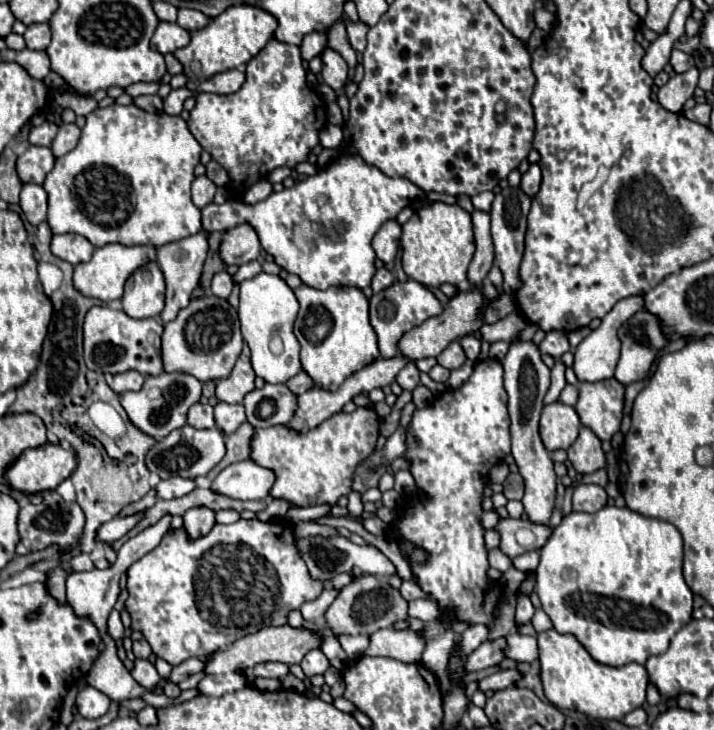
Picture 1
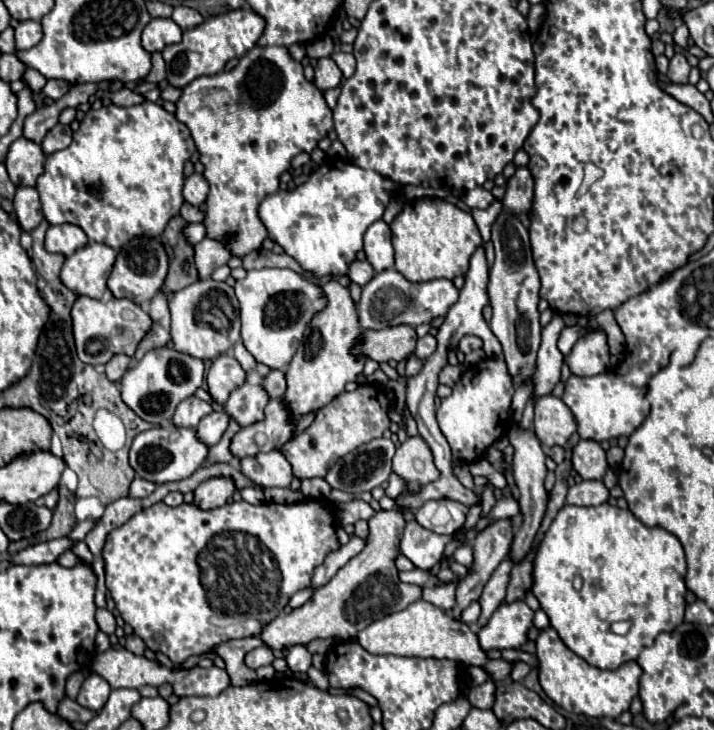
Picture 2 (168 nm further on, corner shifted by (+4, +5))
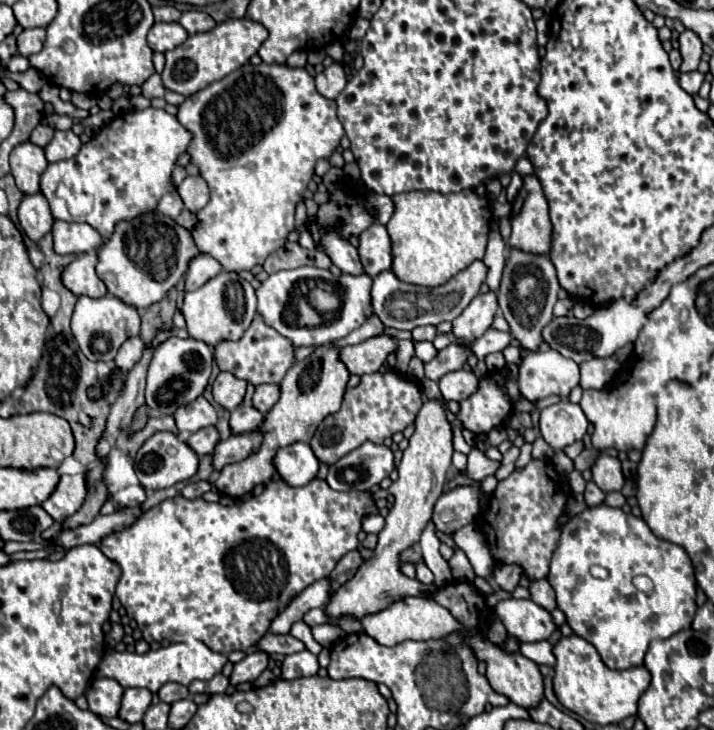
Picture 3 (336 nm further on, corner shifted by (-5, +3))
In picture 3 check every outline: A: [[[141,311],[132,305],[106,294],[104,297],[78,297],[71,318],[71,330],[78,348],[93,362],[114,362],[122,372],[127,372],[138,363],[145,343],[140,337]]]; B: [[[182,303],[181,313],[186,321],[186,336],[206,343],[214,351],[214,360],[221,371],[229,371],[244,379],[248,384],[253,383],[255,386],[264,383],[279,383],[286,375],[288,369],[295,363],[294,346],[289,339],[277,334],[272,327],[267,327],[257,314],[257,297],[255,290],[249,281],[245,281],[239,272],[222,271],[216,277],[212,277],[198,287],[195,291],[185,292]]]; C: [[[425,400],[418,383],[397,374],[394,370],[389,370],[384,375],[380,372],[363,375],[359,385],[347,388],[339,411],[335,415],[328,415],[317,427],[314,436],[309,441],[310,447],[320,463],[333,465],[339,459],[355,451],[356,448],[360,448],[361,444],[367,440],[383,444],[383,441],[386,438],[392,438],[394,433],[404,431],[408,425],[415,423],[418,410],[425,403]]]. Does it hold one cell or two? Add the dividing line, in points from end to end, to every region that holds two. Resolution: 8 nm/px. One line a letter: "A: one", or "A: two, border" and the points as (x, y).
A: two, border (139, 336), (130, 337), (117, 350), (114, 361)
B: two, border (256, 313), (240, 338), (234, 341), (222, 341), (213, 350)
C: one

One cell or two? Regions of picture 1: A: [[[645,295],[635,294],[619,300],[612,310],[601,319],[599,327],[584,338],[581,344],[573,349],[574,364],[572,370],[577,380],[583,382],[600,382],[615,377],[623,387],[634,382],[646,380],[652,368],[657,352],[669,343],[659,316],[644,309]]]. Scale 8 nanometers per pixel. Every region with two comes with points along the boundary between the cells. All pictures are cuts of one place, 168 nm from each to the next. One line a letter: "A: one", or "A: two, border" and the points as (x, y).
A: two, border (643, 309), (641, 308), (633, 313), (616, 331), (619, 354), (613, 370), (614, 376)

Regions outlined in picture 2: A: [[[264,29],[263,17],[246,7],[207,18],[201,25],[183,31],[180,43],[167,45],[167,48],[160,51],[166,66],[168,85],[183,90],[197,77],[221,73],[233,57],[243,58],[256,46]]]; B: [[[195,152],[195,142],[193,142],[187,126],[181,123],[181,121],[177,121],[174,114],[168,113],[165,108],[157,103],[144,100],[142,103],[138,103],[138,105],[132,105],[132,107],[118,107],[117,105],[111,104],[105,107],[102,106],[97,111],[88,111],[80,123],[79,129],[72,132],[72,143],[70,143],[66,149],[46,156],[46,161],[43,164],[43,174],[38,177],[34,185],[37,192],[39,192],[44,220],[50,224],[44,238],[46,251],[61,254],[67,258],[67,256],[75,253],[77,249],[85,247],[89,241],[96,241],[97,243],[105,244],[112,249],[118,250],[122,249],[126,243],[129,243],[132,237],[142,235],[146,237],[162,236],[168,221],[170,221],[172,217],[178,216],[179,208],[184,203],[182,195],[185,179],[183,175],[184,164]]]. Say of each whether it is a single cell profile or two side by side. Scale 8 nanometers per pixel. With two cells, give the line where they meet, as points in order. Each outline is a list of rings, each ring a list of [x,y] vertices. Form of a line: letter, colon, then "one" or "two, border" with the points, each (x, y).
A: one
B: two, border (50, 225), (71, 222), (76, 224), (90, 240)

